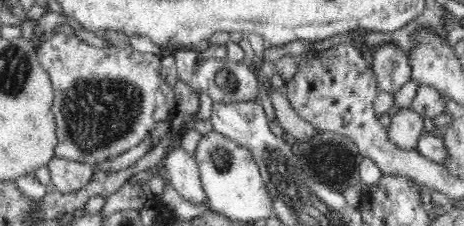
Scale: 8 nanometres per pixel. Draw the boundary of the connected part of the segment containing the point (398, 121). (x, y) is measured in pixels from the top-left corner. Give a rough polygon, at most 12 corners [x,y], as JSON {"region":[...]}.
{"region":[[409,106],[390,118],[388,138],[412,150],[424,133],[424,116]]}

